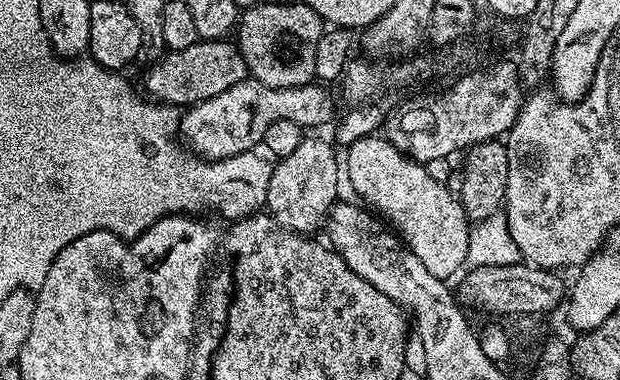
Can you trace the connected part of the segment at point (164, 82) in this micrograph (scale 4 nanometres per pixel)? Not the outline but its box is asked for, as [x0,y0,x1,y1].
[142,38,248,109]

